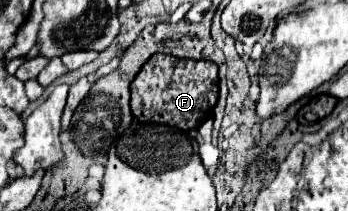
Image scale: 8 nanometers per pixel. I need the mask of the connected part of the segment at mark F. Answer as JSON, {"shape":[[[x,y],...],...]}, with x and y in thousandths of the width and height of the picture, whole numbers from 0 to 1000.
{"shape":[[[448,251],[379,384],[374,441],[379,545],[397,573],[471,583],[523,621],[546,621],[609,555],[609,517],[626,479],[626,308],[586,280],[511,280]]]}

